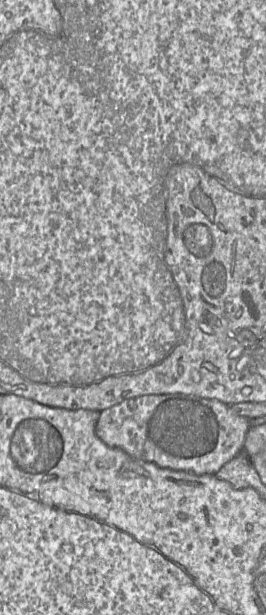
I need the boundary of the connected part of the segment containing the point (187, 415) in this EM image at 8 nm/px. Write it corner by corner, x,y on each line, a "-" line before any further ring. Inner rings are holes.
150,394
126,399
100,411
95,431
105,444
121,449
133,458
162,468
211,475
216,474
240,452
244,453
246,435
250,428
248,418
239,416
229,405
217,399
186,394

